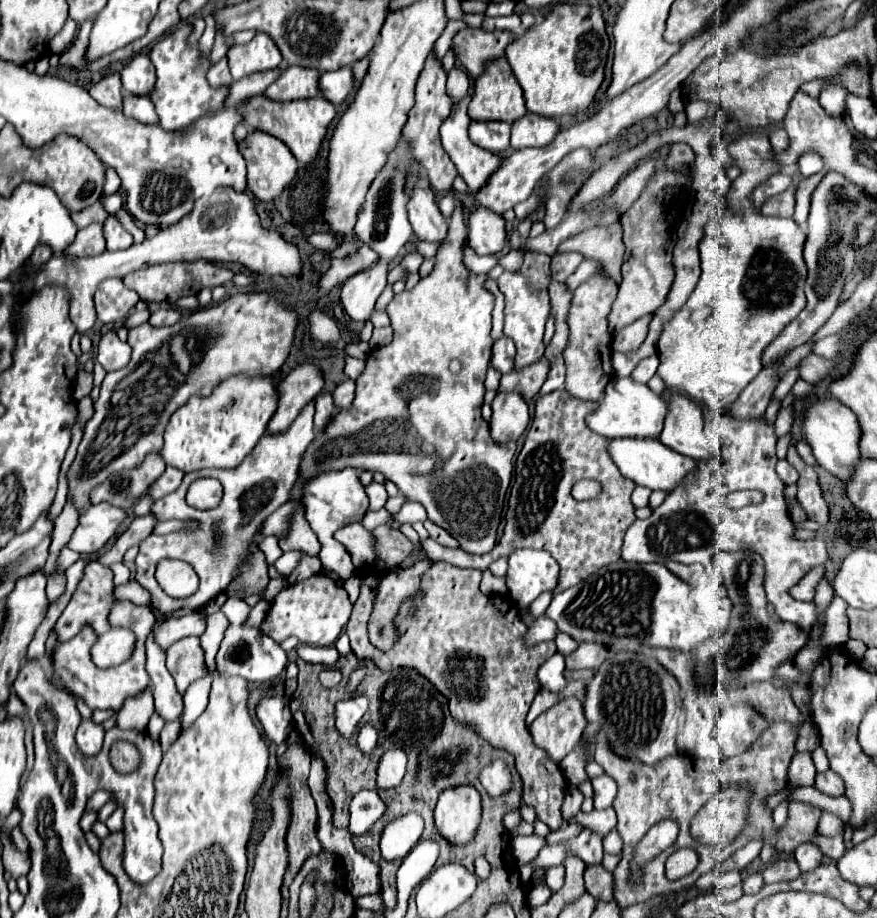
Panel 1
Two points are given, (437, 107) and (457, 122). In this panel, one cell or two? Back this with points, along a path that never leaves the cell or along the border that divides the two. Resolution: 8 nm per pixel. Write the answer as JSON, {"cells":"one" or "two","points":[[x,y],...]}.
{"cells":"two","points":[[452,105],[450,116],[440,127],[440,139],[445,152],[449,155],[457,169],[458,177]]}

